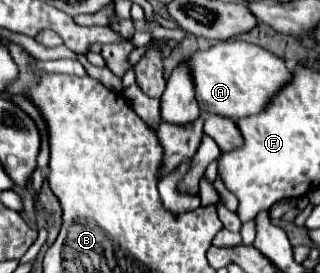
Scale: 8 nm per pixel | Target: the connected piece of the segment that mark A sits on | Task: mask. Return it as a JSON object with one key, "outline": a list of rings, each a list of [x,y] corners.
{"outline":[[[230,39],[224,43],[216,43],[206,51],[196,51],[186,61],[200,111],[230,119],[260,113],[276,95],[276,91],[290,81],[290,71],[280,57],[240,39]]]}

